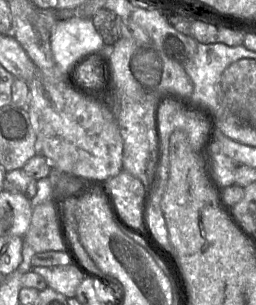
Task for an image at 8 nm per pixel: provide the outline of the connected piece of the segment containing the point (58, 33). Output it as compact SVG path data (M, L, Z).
M72 17L57 21L50 30L50 48L53 58L64 73L104 46L104 40L95 29L92 19Z

